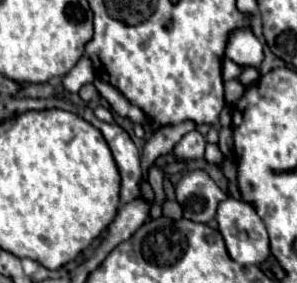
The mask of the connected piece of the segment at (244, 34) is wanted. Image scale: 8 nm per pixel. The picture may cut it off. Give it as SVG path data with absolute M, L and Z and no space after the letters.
M250 27L234 29L234 33L230 33L230 41L226 41L226 57L242 67L258 69L264 59L262 43L254 37Z

